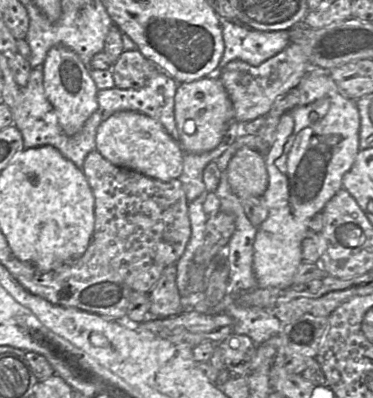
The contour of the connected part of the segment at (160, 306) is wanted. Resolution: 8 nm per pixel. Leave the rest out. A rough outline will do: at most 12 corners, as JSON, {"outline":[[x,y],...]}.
{"outline":[[176,263],[165,267],[148,293],[149,318],[183,312]]}

